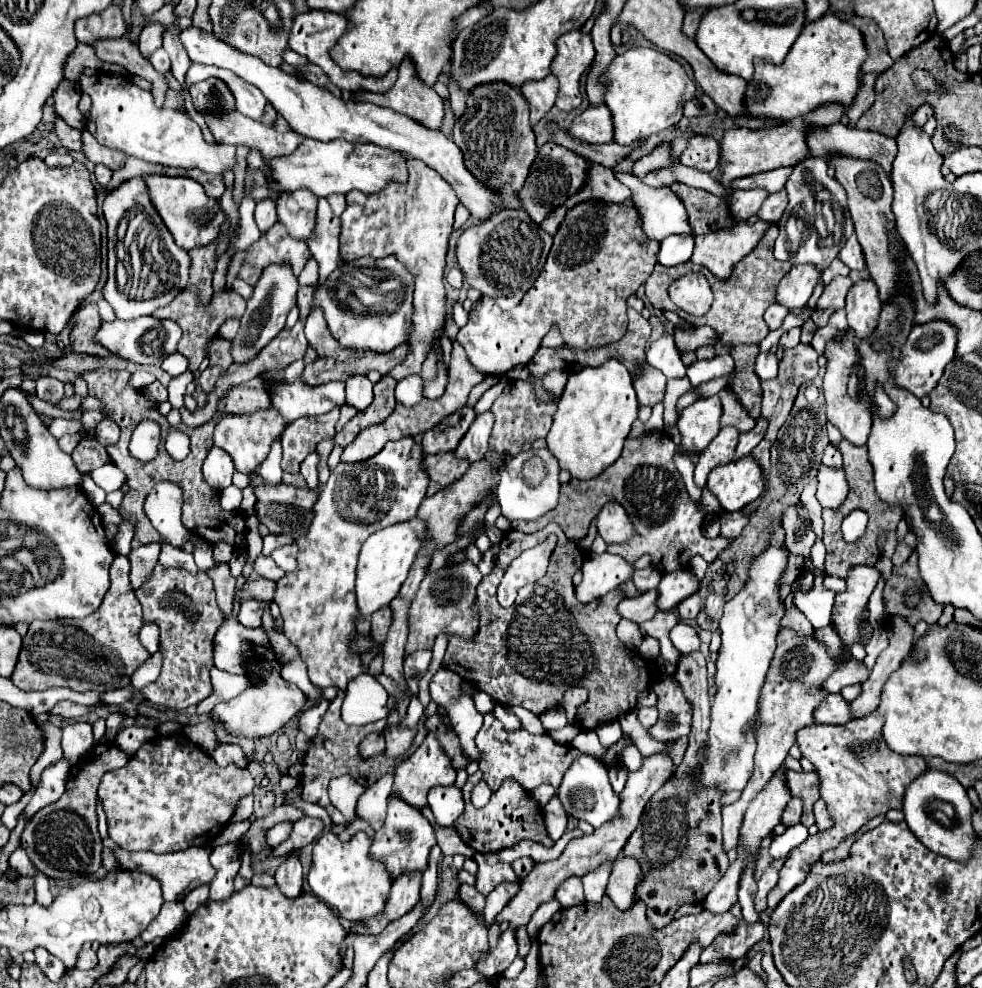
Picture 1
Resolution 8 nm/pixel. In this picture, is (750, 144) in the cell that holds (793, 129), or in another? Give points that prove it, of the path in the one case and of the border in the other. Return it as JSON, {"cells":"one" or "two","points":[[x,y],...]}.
{"cells":"one","points":[[773,143]]}

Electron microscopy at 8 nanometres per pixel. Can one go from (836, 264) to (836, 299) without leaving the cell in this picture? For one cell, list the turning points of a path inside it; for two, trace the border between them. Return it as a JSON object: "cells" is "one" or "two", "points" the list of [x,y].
{"cells":"two","points":[[824,286],[830,284],[837,276],[848,277]]}

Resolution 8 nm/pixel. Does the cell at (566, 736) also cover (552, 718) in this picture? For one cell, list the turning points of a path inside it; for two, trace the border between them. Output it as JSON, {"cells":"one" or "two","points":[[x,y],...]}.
{"cells":"two","points":[[547,732],[550,729],[564,728],[565,726],[568,726],[572,723]]}

